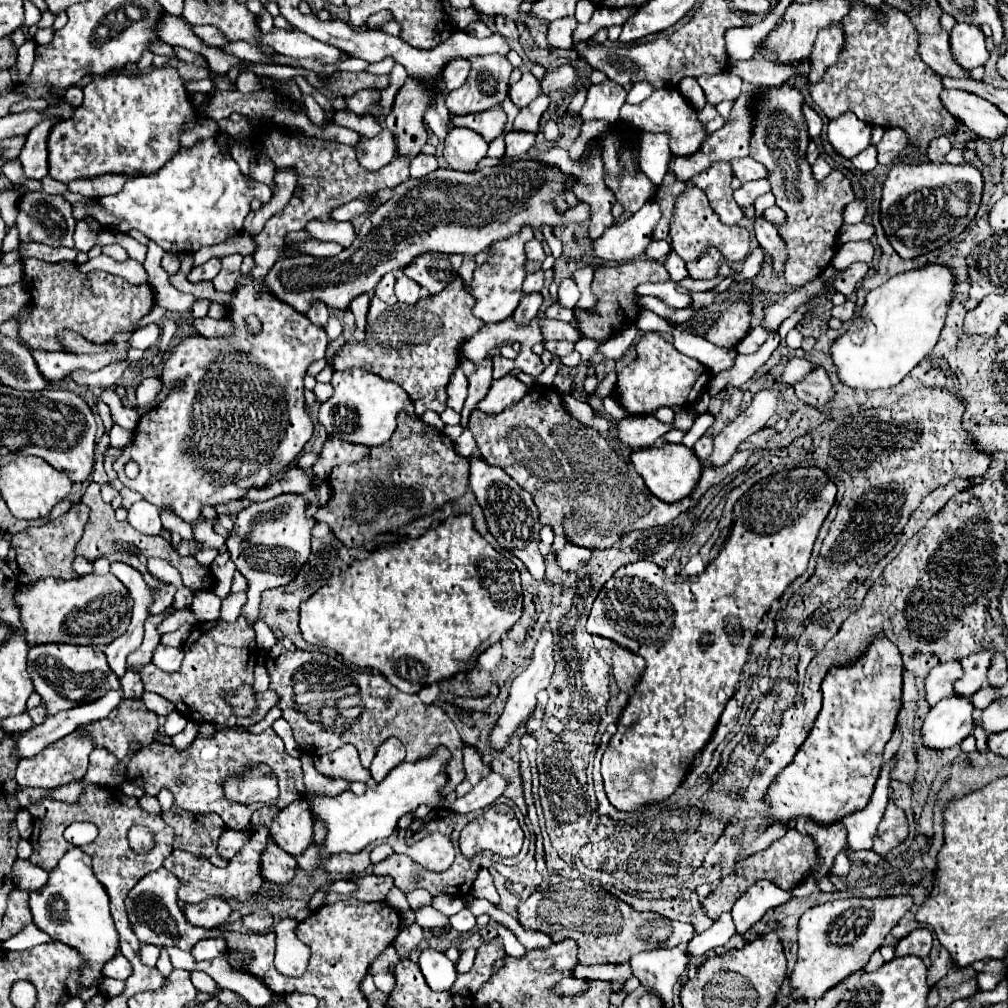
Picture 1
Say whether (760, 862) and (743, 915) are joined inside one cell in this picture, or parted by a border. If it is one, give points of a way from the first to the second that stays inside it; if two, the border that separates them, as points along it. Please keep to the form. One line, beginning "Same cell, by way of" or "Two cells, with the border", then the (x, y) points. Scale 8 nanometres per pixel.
Two cells, with the border (731, 912), (736, 900), (757, 881), (765, 879), (765, 881), (773, 882), (773, 885), (778, 886), (778, 888), (789, 891)

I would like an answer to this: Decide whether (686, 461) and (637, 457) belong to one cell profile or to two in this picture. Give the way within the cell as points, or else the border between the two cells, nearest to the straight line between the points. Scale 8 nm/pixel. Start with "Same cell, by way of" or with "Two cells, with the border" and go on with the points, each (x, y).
Same cell, by way of (662, 459)

